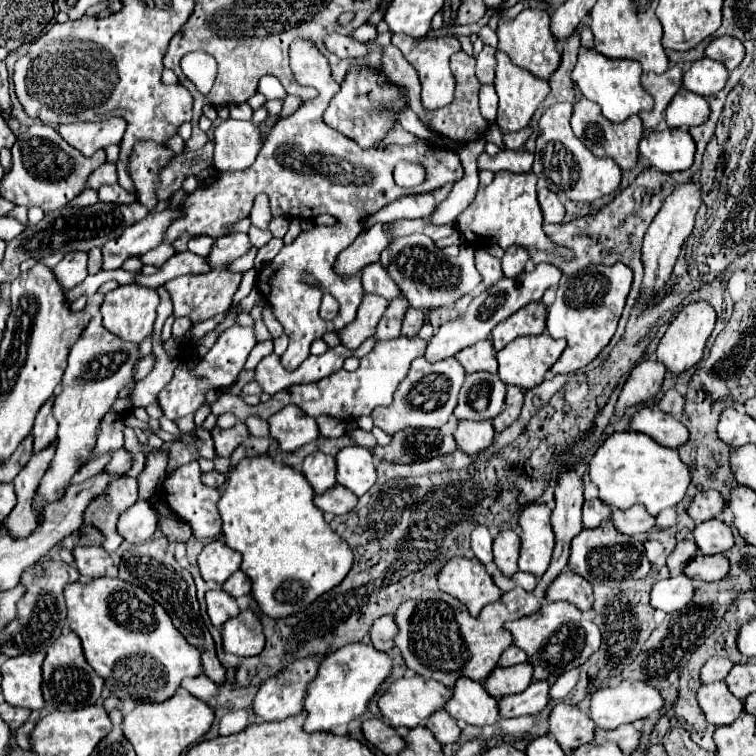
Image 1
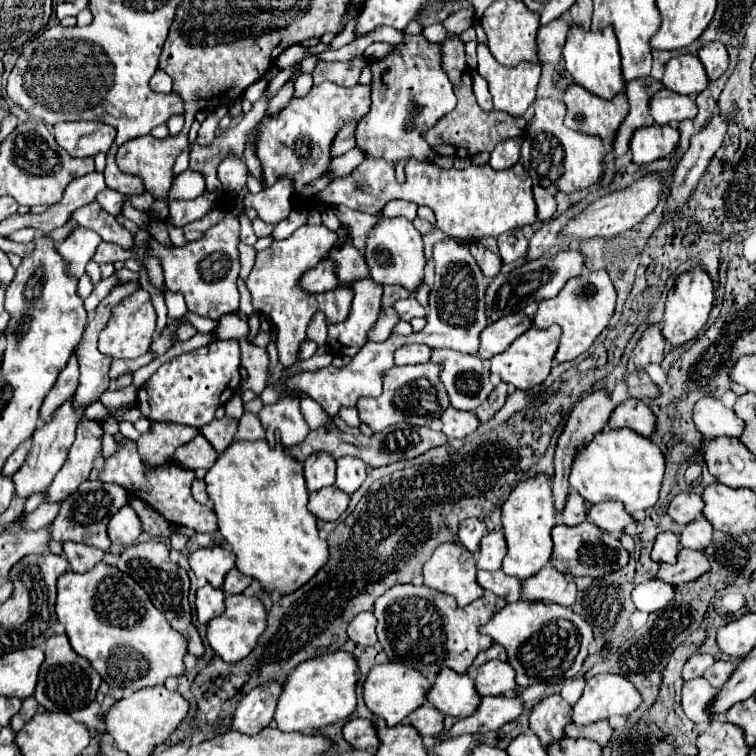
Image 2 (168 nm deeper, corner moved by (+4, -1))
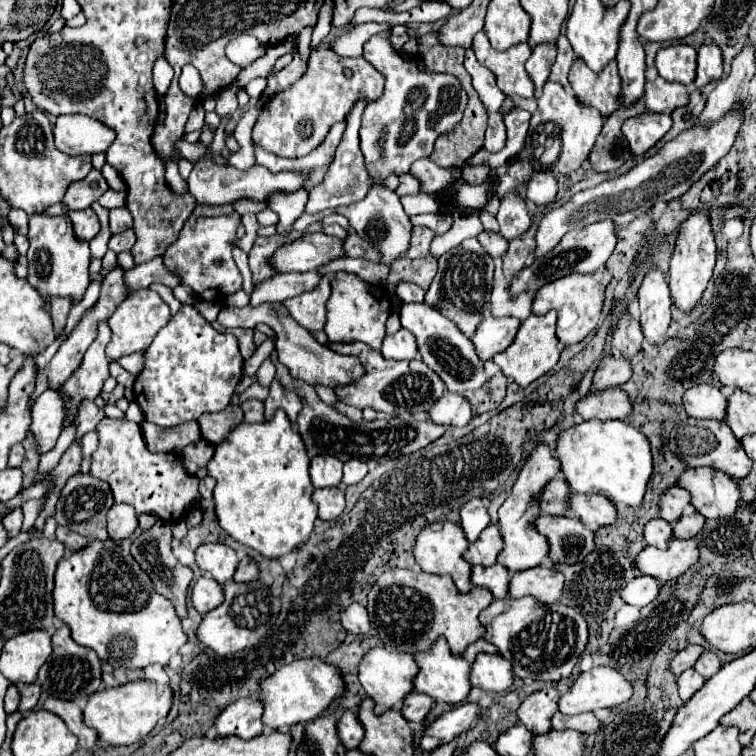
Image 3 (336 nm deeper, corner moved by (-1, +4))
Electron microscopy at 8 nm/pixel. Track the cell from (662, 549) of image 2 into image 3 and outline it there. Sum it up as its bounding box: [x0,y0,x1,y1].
[643,519,671,547]

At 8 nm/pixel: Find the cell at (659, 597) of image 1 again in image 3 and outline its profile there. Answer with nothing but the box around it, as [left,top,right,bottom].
[621,575,661,607]

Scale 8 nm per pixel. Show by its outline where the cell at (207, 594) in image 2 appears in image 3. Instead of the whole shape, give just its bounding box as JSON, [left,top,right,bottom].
[191,575,223,609]

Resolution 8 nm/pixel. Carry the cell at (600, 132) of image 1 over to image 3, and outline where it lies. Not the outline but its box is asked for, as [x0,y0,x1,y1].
[569,59,619,115]

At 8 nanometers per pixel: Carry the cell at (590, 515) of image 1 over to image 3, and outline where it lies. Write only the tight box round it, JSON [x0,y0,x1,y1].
[539,472,569,515]

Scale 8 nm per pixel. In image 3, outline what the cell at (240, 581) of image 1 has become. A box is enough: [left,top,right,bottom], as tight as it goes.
[233,557,259,583]

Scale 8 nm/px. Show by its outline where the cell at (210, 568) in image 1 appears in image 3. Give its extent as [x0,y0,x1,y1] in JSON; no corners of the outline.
[195,543,237,585]

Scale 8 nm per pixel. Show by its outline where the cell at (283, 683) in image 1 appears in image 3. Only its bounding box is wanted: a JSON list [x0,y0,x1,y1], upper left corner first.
[215,697,263,739]

